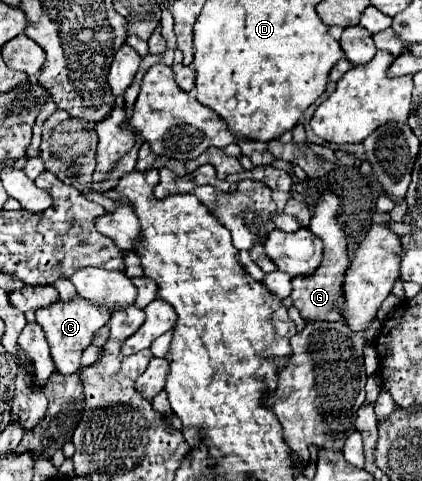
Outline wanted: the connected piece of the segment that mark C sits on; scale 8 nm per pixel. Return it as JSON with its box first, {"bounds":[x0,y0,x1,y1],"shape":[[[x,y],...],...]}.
{"bounds":[36,296,110,374],"shape":[[[78,296],[70,302],[58,300],[46,308],[38,308],[36,320],[42,326],[46,340],[50,344],[52,358],[56,362],[56,372],[74,374],[74,372],[82,370],[82,362],[80,362],[82,352],[92,344],[94,334],[110,320],[110,312],[104,312],[104,308],[92,308],[92,304],[88,304],[88,300],[80,300],[80,296]]]}

